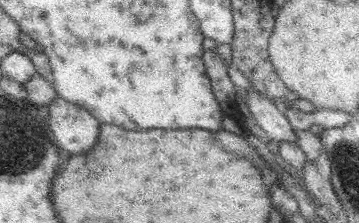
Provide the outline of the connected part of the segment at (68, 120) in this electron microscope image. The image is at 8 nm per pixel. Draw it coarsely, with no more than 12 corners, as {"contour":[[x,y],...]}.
{"contour":[[57,96],[45,108],[55,144],[91,150],[99,120]]}

